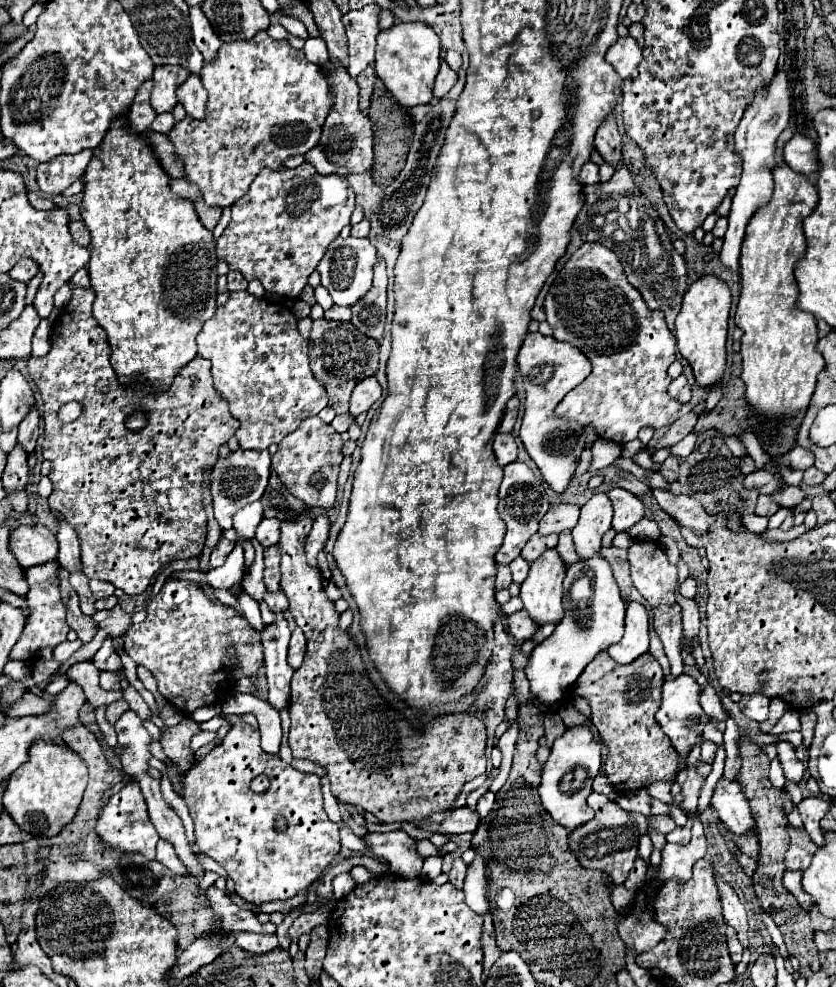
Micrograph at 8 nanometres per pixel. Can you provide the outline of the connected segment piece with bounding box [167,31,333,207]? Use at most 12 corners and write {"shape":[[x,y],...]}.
{"shape":[[267,31],[203,63],[167,137],[205,205],[317,145],[327,77]]}

